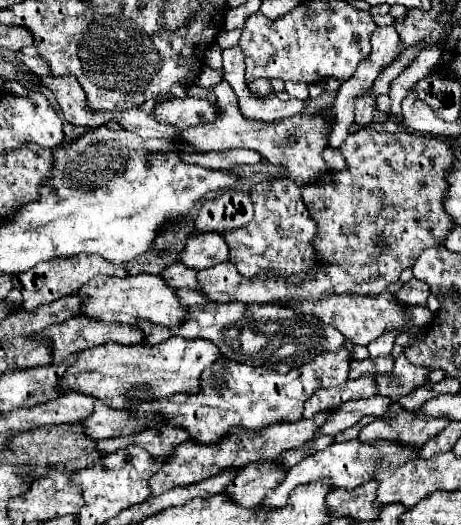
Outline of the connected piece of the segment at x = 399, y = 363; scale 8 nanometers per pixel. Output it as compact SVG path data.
M400 356L394 362L392 376L374 376L374 382L378 386L378 396L388 396L390 402L398 402L399 398L410 394L414 388L426 384L428 368L414 368L414 364L406 364L406 358Z

